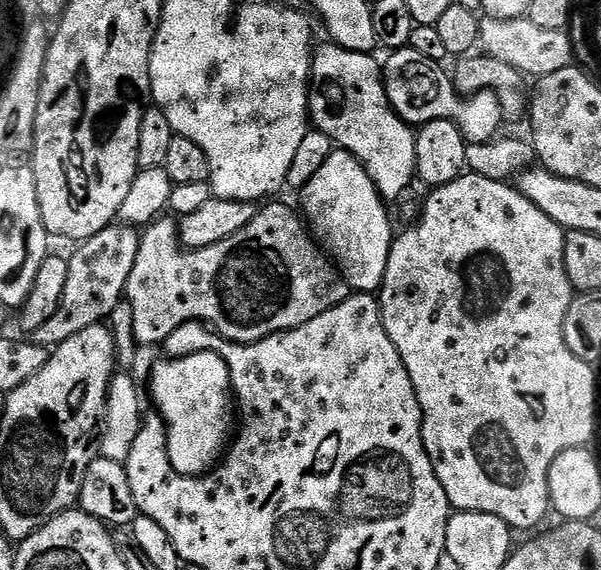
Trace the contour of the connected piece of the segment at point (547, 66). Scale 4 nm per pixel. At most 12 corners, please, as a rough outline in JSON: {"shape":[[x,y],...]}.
{"shape":[[485,16],[486,55],[537,80],[572,65],[566,31]]}

